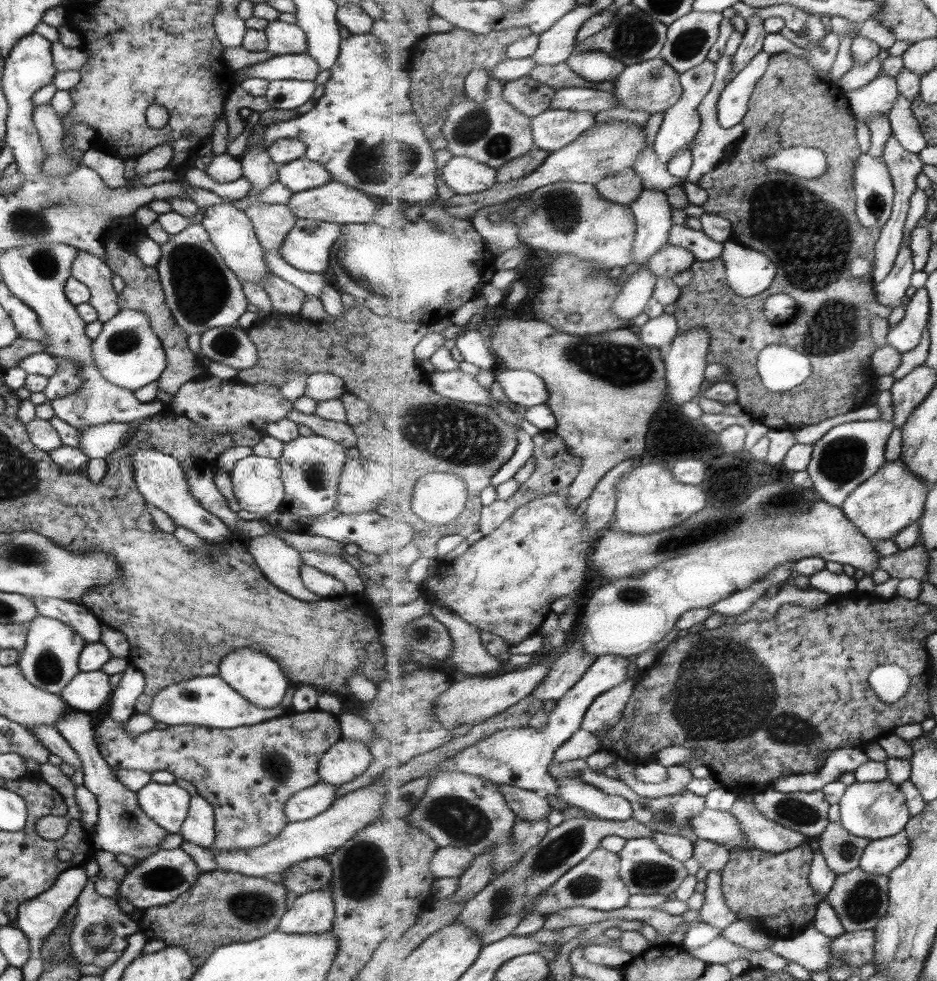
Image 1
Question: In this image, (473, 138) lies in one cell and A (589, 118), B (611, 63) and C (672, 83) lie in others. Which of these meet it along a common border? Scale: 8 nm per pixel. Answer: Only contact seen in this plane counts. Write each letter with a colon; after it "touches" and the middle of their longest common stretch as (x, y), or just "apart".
A: touches (533, 133)
B: apart
C: apart

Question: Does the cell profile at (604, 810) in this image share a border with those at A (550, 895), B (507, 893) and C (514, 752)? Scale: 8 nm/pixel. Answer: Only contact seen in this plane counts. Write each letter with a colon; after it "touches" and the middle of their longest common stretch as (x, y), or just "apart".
A: apart
B: touches (614, 819)
C: touches (558, 785)

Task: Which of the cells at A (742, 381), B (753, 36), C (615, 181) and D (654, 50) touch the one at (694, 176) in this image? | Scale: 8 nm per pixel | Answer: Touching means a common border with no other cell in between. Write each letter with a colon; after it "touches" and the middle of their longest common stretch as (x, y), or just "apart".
A: touches (711, 170)
B: touches (732, 69)
C: apart
D: apart

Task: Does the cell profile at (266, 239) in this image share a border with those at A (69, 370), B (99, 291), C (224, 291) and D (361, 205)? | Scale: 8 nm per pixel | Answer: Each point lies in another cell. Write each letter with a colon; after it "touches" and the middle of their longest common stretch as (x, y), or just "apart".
A: apart
B: apart
C: apart
D: touches (290, 212)

